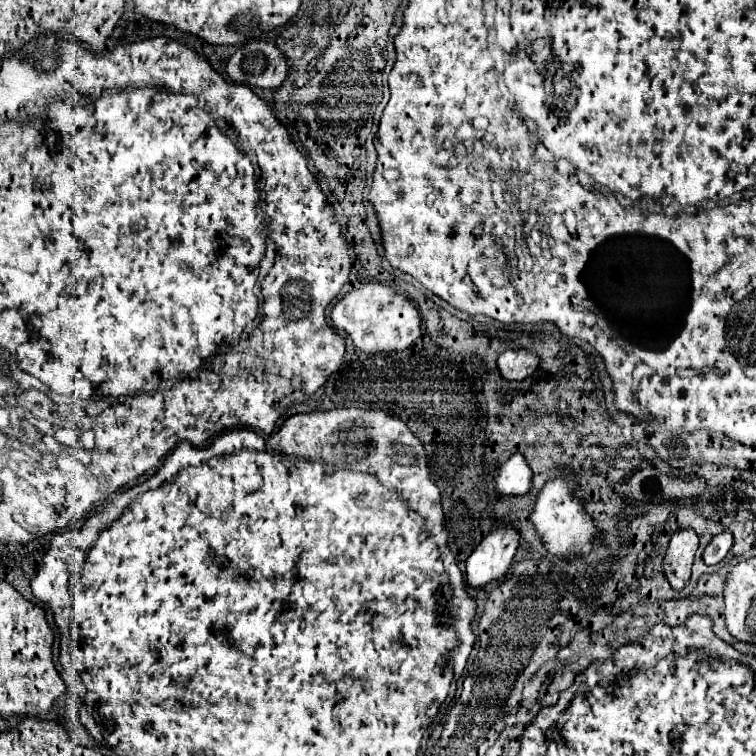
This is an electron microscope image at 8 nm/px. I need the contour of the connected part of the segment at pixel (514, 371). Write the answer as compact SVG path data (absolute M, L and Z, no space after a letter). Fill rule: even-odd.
M508 349L498 357L498 369L510 382L523 381L534 375L540 357L528 349Z

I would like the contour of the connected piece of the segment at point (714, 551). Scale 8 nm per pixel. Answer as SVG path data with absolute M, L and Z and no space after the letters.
M722 531L722 533L714 535L712 541L708 543L708 547L704 549L704 555L702 555L704 563L706 565L718 565L726 557L726 553L730 551L732 543L734 543L734 537L730 531Z

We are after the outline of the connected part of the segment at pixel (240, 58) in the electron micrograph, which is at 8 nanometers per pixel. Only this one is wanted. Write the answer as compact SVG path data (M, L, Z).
M270 41L246 43L226 65L226 73L232 81L258 89L278 89L286 81L288 69L286 57Z

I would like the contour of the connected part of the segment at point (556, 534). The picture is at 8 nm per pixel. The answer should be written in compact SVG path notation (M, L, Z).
M562 471L562 475L554 481L548 481L536 499L536 507L530 513L536 531L542 535L546 549L556 555L588 555L592 551L592 539L598 533L594 527L594 519L584 513L582 503L572 495L572 471Z

